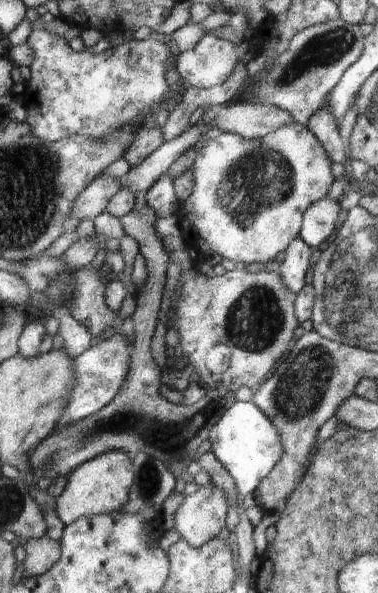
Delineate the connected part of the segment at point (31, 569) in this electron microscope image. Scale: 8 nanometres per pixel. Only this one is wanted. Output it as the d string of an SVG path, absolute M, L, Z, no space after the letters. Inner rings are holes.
M47 534L38 539L29 539L24 549L24 577L36 577L46 573L62 556L60 542Z

